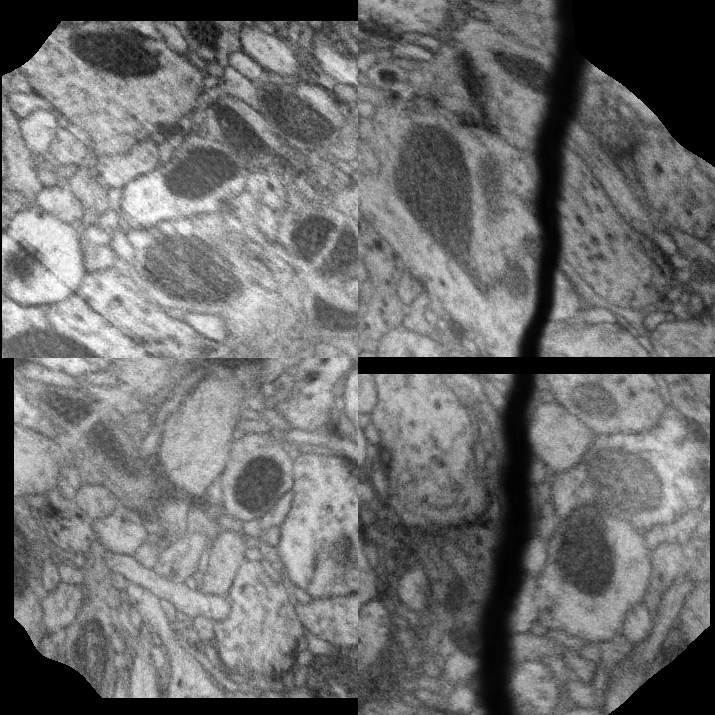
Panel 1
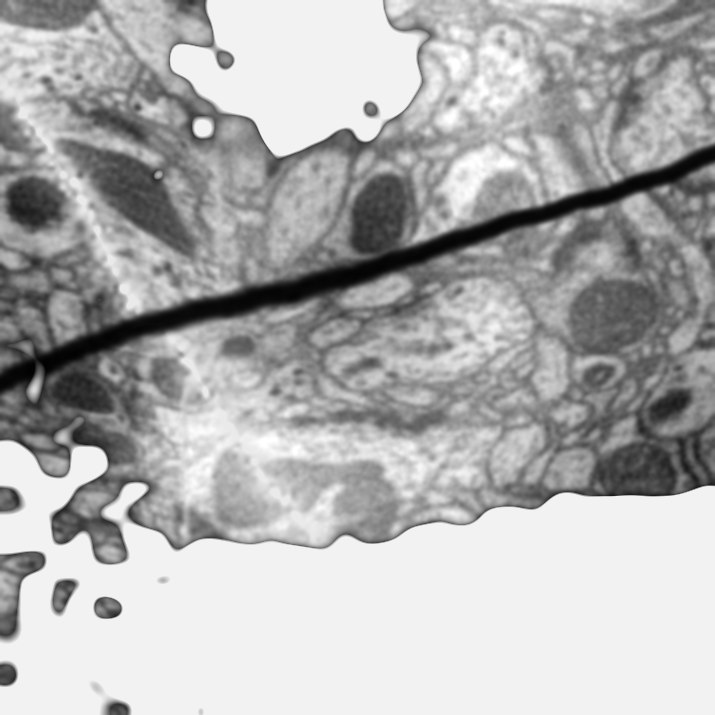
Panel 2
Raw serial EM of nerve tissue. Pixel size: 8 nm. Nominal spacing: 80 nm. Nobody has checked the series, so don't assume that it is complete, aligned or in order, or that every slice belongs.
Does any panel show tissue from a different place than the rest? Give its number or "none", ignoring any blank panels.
none

